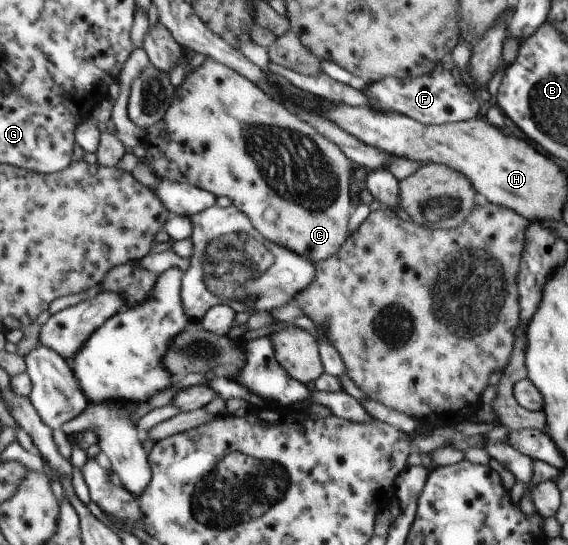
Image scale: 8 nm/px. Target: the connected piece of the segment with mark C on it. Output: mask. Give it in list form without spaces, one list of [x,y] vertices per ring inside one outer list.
[[[207,57],[204,63],[193,69],[188,73],[185,83],[181,87],[176,89],[176,99],[167,113],[167,117],[163,121],[159,121],[157,125],[163,125],[163,133],[169,135],[169,145],[167,147],[157,147],[153,145],[153,139],[151,143],[146,143],[147,155],[146,160],[154,167],[155,173],[159,179],[171,179],[171,181],[178,181],[179,183],[190,183],[196,185],[198,188],[207,190],[215,196],[225,195],[227,199],[231,199],[231,203],[237,207],[241,213],[245,213],[249,217],[249,221],[253,223],[253,227],[269,241],[277,243],[277,245],[283,245],[291,251],[295,251],[297,255],[309,259],[311,262],[320,262],[324,259],[333,257],[335,253],[339,252],[339,247],[343,245],[343,241],[347,239],[347,233],[349,233],[349,227],[347,227],[347,221],[349,221],[349,183],[351,183],[351,175],[353,175],[353,162],[341,151],[340,147],[337,147],[336,143],[327,139],[325,135],[321,135],[320,131],[311,127],[304,119],[299,119],[295,113],[289,111],[288,108],[283,107],[281,103],[277,103],[275,99],[271,99],[264,91],[261,91],[257,84],[254,84],[252,80],[242,76],[240,72],[233,71],[232,68],[227,67],[219,61]]]

